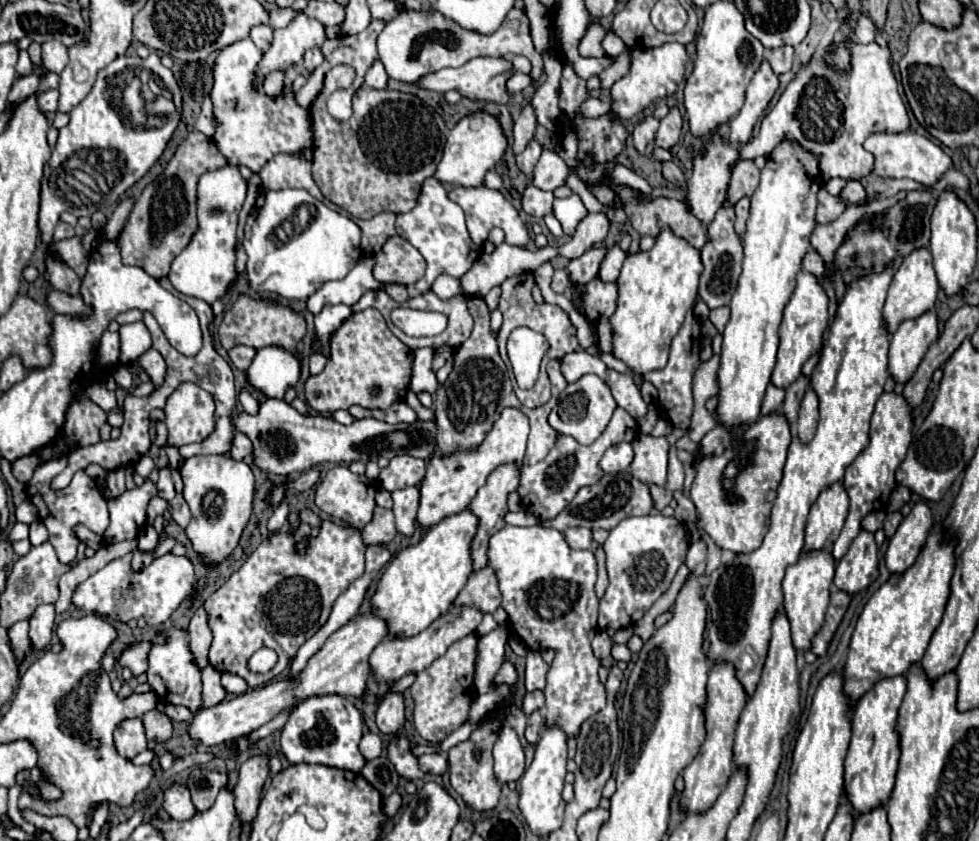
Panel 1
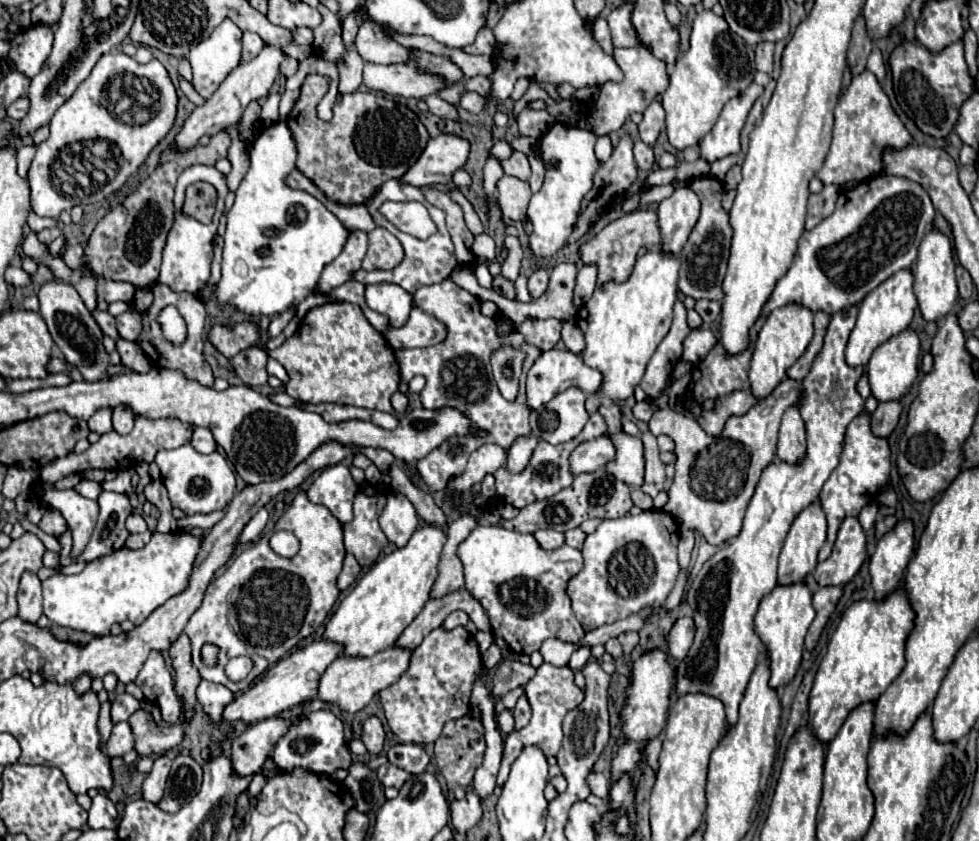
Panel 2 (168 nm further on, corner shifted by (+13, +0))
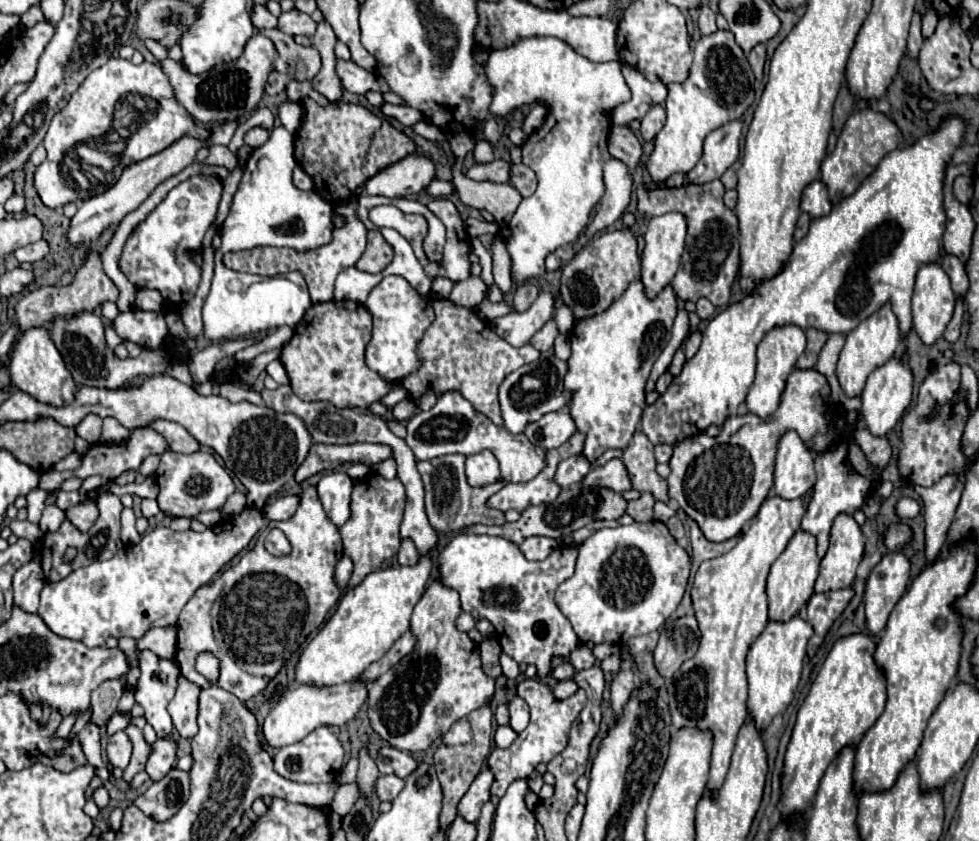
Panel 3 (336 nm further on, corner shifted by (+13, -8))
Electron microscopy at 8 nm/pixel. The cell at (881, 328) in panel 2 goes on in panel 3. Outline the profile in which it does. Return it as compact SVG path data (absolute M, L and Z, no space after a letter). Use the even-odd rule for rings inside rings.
M883 306L879 308L875 314L871 314L867 320L863 320L855 330L851 330L845 338L845 346L839 354L839 362L837 362L837 380L839 380L839 386L843 390L843 394L847 398L853 398L853 396L859 396L863 386L865 386L865 380L867 376L883 366L901 346L901 334L899 334L899 324L897 324L897 318L891 310L891 306Z

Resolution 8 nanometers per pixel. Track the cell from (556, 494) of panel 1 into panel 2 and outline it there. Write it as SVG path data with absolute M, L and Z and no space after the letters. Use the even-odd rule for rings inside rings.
M595 412L595 414L591 414L587 426L583 428L583 432L577 438L573 438L565 444L557 444L557 446L541 440L537 444L537 448L533 450L533 460L529 460L529 468L525 468L525 472L519 472L519 474L505 472L505 466L503 466L493 474L497 496L515 508L525 508L537 500L555 496L557 492L561 492L563 488L567 488L573 482L573 474L569 472L569 452L573 452L573 448L577 448L577 444L583 444L583 442L599 438L599 436L605 436L605 420L601 420L601 414Z

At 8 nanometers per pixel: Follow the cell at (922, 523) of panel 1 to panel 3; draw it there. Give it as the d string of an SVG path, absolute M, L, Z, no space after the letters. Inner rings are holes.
M895 552L885 556L867 578L865 588L865 616L867 630L871 634L879 634L893 606L901 600L909 582L909 560Z

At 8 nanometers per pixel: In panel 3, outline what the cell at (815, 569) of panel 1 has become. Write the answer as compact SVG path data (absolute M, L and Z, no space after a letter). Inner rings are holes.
M799 616L789 622L769 622L761 636L753 642L747 654L747 678L749 678L749 700L747 712L759 734L765 734L767 726L777 714L783 714L791 704L801 678L801 666L805 658L805 646L813 636L813 628Z

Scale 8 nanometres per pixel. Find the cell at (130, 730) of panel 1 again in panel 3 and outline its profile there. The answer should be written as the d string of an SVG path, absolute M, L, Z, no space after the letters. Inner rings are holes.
M117 732L117 734L113 734L109 738L107 758L117 768L125 768L129 764L129 758L131 758L131 740L127 738L125 732Z

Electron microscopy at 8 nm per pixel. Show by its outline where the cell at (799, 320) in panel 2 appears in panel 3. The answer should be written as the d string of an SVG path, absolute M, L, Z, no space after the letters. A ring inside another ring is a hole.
M779 326L765 334L761 344L757 346L757 372L755 372L755 380L753 380L747 400L745 400L749 412L753 412L765 420L777 410L787 376L793 372L797 358L803 354L805 342L807 342L805 332L799 326Z

